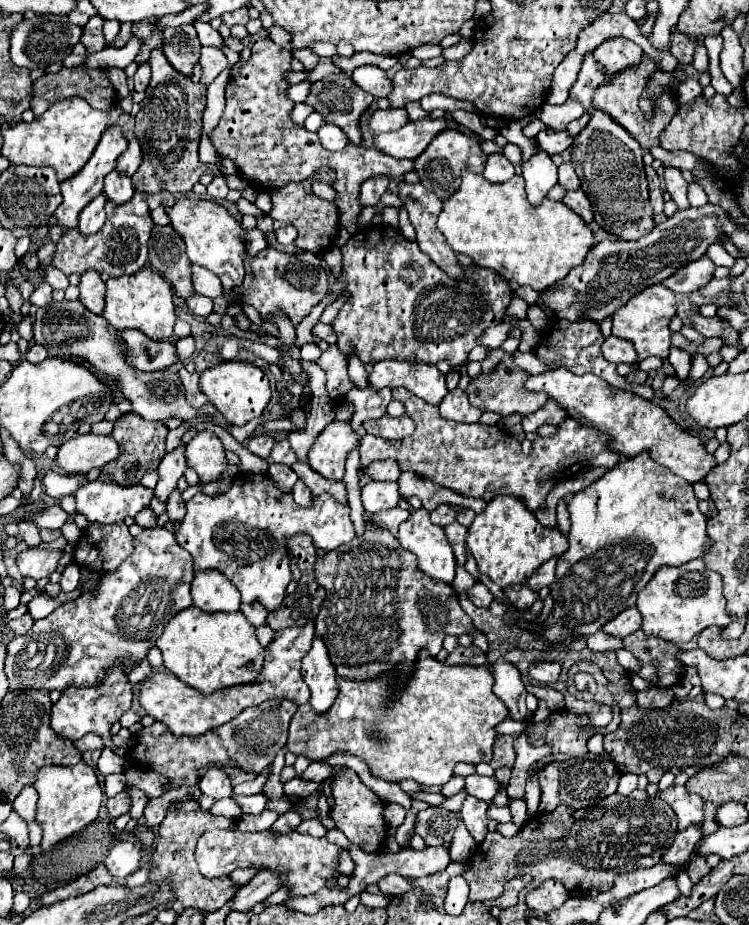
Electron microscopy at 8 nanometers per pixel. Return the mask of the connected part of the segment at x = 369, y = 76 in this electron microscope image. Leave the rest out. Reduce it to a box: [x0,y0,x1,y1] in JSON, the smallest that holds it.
[352,65,392,97]

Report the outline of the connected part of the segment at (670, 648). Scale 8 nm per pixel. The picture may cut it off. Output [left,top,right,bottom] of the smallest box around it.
[624,629,686,687]

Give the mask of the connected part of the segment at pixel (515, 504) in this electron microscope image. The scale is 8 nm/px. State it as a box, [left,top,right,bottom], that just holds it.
[466,495,568,587]

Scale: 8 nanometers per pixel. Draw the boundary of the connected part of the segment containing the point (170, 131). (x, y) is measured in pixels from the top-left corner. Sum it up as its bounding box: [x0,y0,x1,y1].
[132,49,220,193]

